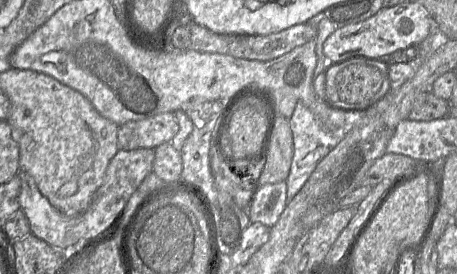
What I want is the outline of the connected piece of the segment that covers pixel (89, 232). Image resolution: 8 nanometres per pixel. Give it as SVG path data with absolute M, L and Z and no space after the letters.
M152 148L119 150L111 159L103 183L96 191L91 204L79 215L66 215L53 207L39 191L33 177L20 169L17 174L21 182L19 204L29 220L31 234L64 251L78 249L85 241L102 238L110 232L105 231L116 223L128 200L144 178L152 172L154 157Z

